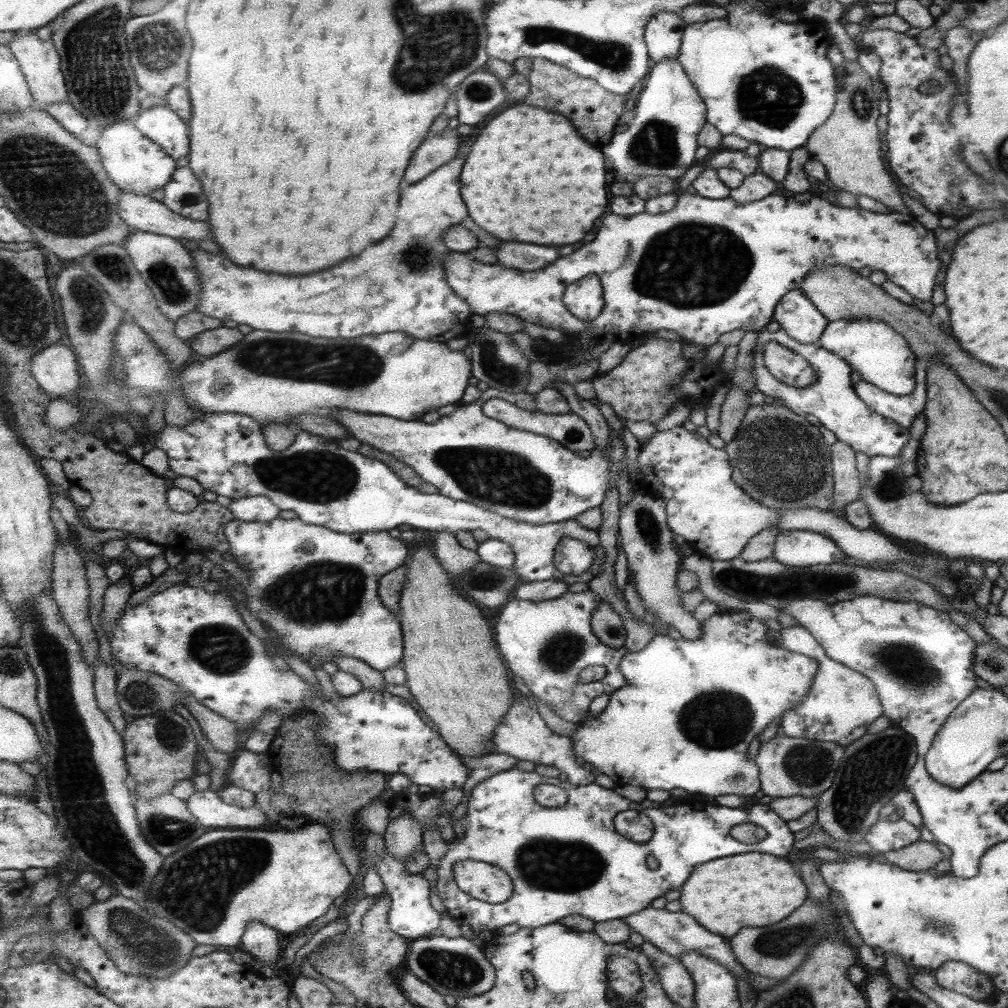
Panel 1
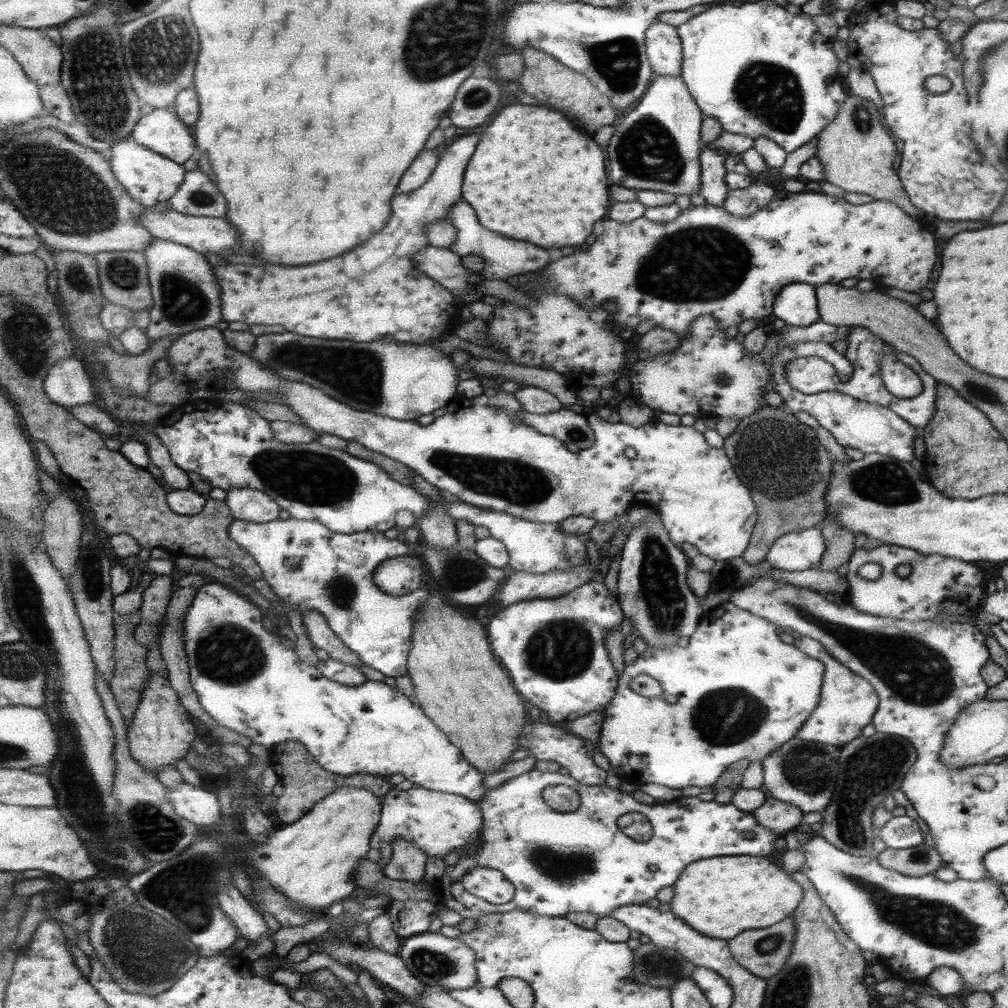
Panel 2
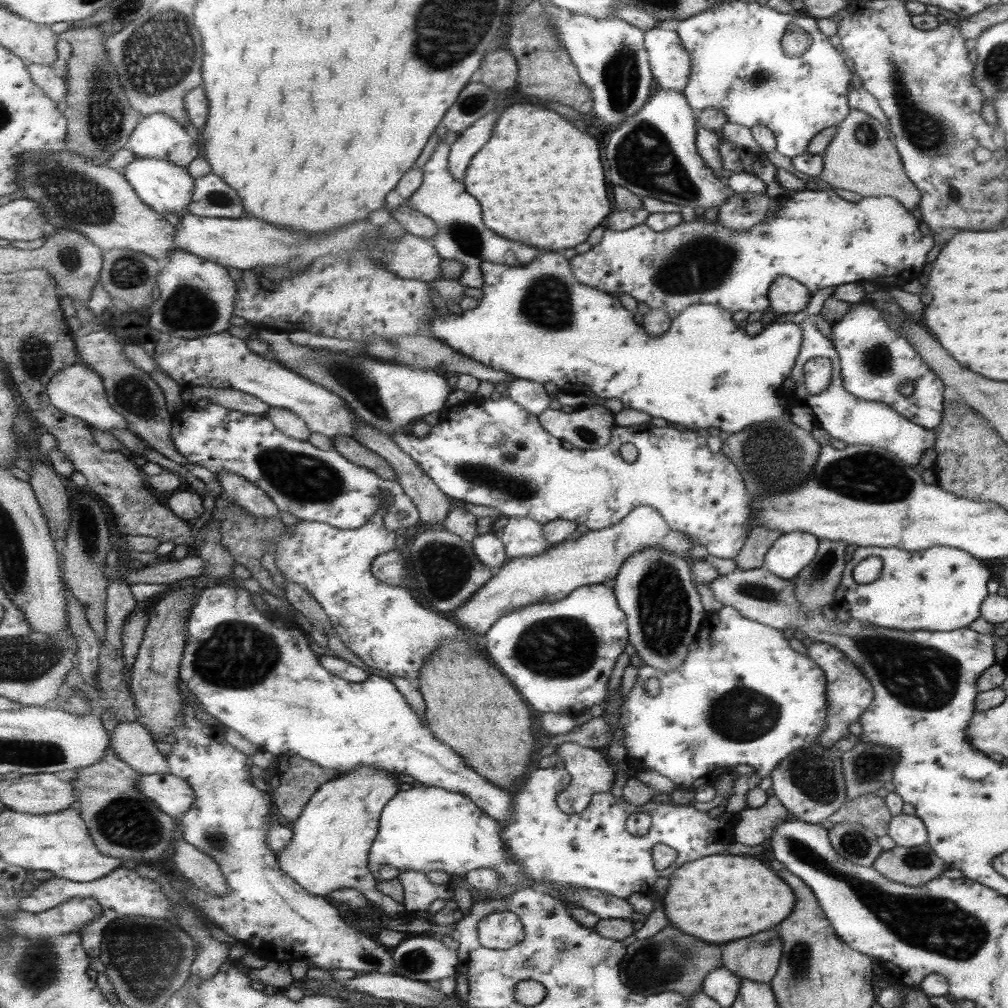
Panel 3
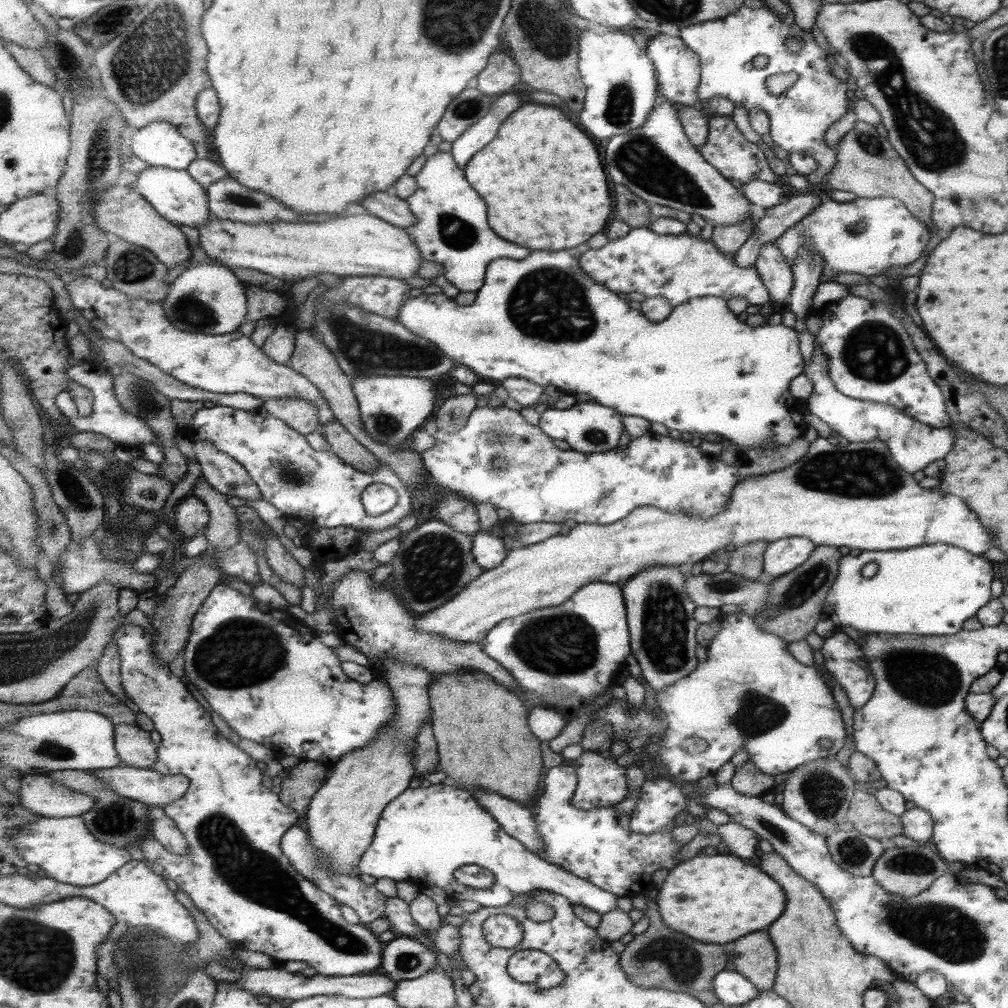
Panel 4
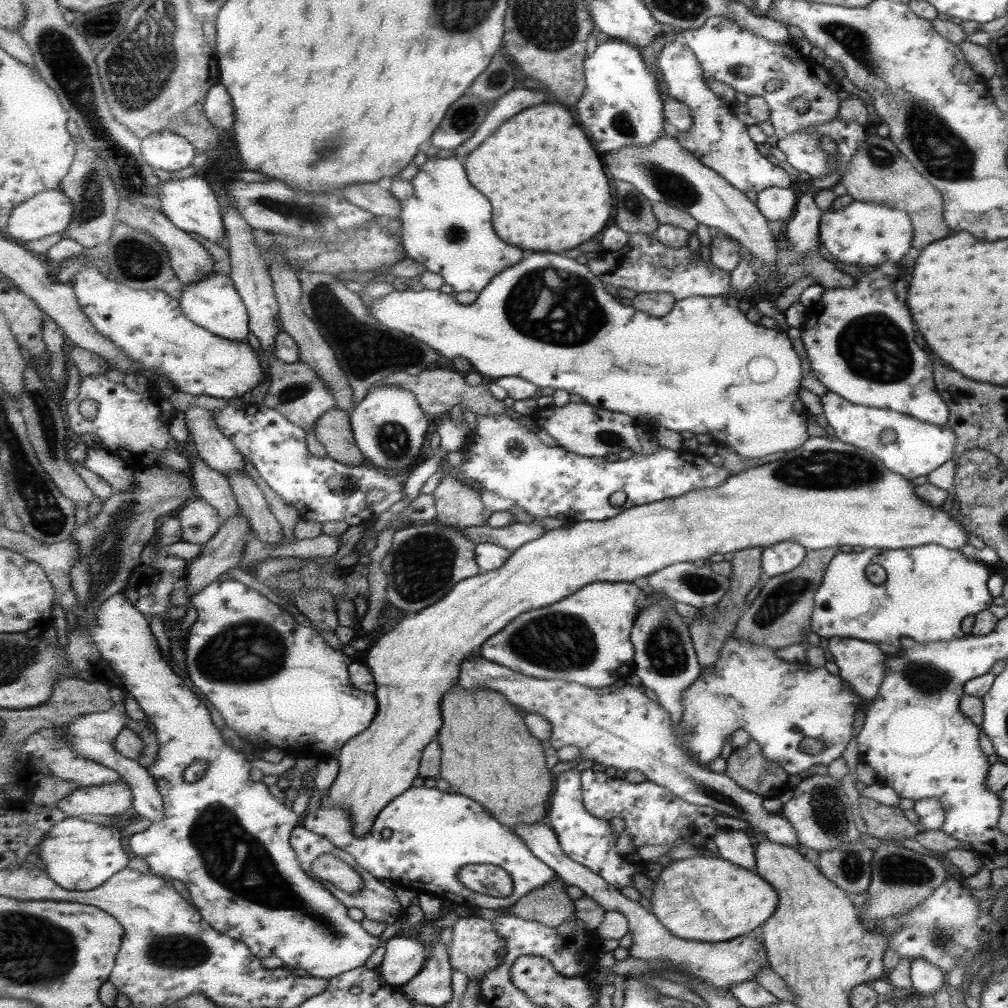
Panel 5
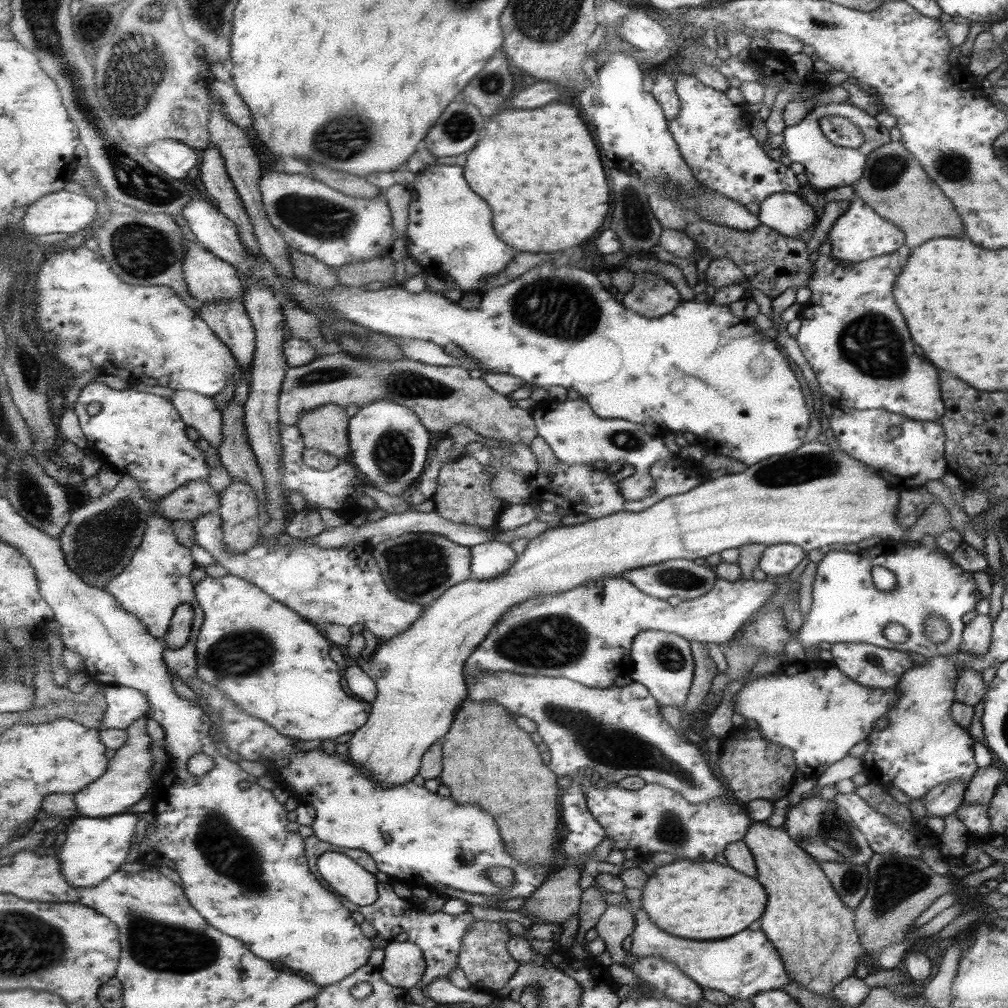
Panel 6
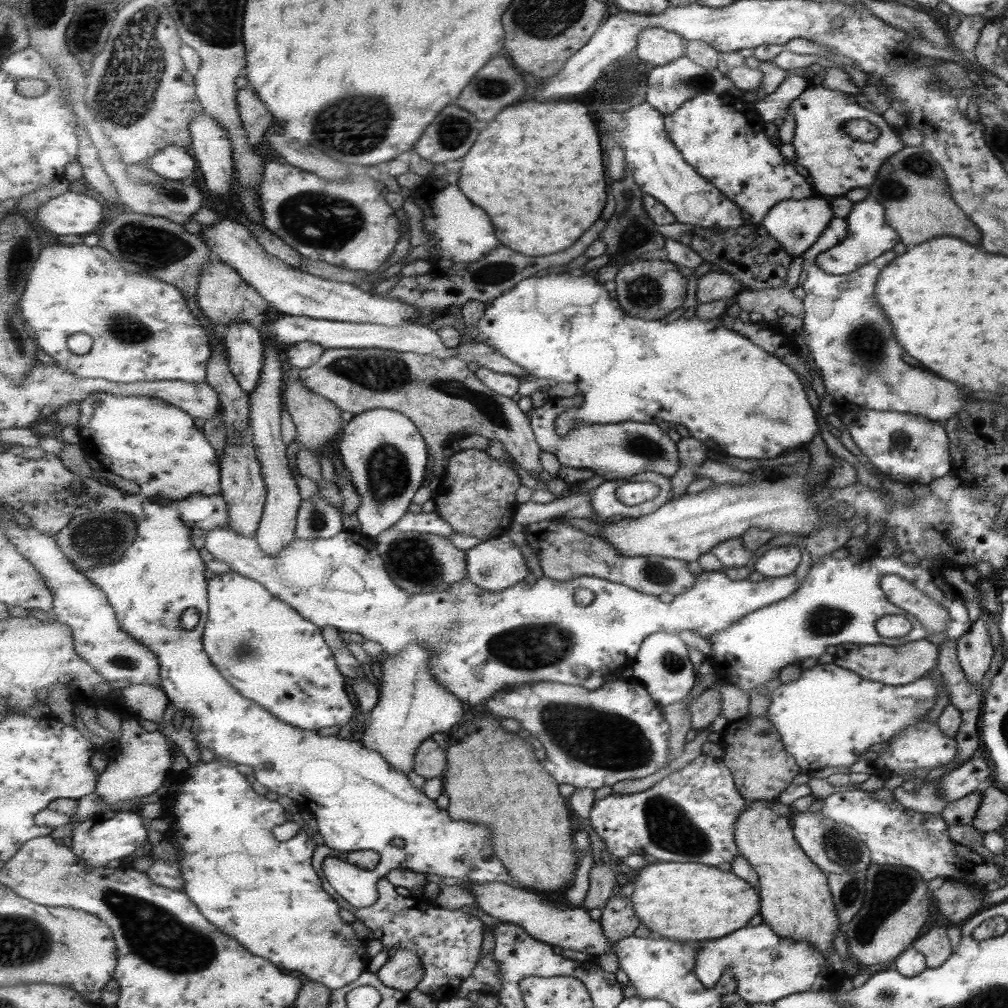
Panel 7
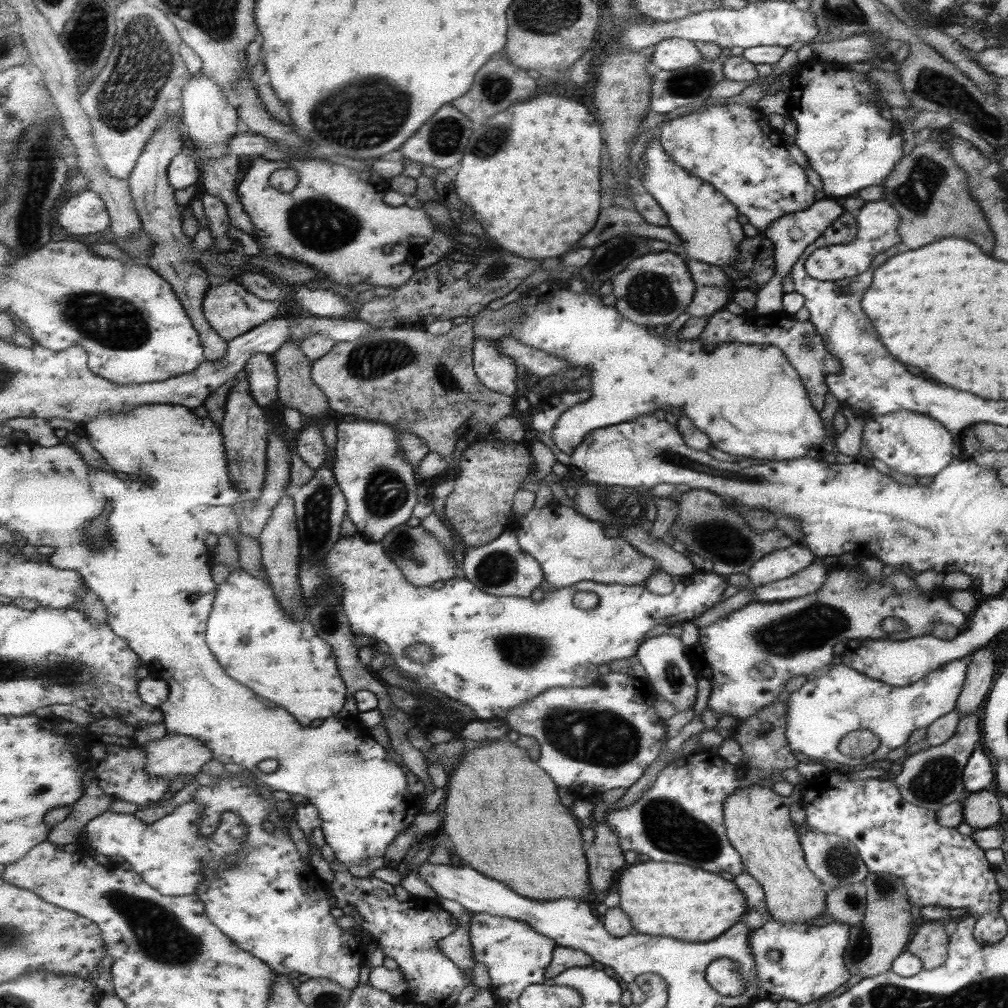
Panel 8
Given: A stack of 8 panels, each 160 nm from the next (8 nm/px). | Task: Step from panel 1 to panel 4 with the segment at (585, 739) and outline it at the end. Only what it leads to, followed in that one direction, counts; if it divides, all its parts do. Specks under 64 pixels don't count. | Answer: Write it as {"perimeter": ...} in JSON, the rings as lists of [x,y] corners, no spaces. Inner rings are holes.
{"perimeter":[[[743,612],[725,615],[719,635],[707,648],[707,656],[707,662],[699,663],[693,674],[678,680],[673,688],[662,690],[657,696],[657,703],[664,714],[660,731],[665,732],[661,736],[659,755],[669,770],[670,778],[696,784],[703,776],[717,772],[741,749],[745,749],[750,759],[771,776],[841,750],[845,729],[825,682],[817,678],[813,667],[803,666],[791,658],[783,640],[759,628],[754,617]],[[821,738],[831,742],[831,747],[823,752],[818,745]]]}

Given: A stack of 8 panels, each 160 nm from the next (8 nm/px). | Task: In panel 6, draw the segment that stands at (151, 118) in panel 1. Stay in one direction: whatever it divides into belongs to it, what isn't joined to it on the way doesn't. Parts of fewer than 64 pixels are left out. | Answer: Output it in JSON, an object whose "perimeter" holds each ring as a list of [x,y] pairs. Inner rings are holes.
{"perimeter":[[[165,139],[151,144],[145,154],[172,179],[187,180],[187,172],[201,162],[201,151],[182,141]]]}

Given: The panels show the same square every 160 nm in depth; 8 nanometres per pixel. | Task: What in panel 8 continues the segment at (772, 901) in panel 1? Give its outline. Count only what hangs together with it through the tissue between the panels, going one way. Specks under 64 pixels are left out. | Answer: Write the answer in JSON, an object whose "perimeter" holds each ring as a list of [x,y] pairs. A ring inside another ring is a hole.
{"perimeter":[[[635,862],[621,874],[618,881],[621,909],[630,916],[639,933],[665,935],[682,941],[710,941],[741,922],[749,910],[747,897],[735,881],[725,880],[717,874],[673,862]]]}

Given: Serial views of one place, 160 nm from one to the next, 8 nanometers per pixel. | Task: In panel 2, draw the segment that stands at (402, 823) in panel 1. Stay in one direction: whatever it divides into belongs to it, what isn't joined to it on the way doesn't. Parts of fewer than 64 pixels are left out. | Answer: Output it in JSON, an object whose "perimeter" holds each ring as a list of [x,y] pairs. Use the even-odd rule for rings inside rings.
{"perimeter":[[[397,839],[392,844],[392,858],[382,871],[387,878],[406,880],[407,882],[424,882],[426,865],[429,861],[427,852],[405,839]]]}

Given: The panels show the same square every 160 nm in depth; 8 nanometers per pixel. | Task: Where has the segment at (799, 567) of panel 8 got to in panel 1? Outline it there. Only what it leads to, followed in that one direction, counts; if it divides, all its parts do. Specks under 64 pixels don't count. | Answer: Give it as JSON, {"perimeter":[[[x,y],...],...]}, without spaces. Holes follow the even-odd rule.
{"perimeter":[[[795,529],[778,532],[771,558],[787,566],[805,567],[842,562],[843,555],[830,537],[807,529]]]}

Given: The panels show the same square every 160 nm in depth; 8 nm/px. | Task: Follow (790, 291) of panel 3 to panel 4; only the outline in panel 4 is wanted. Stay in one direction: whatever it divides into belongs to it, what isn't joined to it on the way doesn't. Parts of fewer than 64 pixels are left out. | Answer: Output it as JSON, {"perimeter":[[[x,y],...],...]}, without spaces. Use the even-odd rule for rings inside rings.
{"perimeter":[[[767,241],[762,246],[754,265],[762,276],[762,281],[767,285],[772,302],[776,305],[786,302],[794,281],[790,265],[784,261],[784,256],[774,241]]]}

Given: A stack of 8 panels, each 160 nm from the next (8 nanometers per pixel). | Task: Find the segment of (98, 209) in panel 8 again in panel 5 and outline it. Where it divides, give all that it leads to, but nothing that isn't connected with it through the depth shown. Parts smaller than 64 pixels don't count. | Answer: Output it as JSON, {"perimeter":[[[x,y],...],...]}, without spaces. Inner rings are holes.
{"perimeter":[[[60,189],[40,192],[37,196],[26,200],[4,218],[4,229],[7,237],[19,240],[39,240],[51,234],[65,234],[74,218],[74,202]]]}

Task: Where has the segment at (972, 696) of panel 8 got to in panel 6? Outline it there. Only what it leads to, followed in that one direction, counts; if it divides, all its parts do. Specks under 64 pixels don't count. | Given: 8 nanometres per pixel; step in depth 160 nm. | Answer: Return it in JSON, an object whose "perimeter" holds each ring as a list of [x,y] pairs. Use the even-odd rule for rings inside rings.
{"perimeter":[[[976,615],[968,624],[964,624],[958,650],[982,656],[988,651],[992,632],[992,622],[987,615]]]}

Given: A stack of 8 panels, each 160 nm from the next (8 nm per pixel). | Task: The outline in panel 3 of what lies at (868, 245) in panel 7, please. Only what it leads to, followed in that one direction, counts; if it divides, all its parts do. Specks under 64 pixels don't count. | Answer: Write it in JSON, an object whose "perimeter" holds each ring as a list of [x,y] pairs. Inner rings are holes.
{"perimeter":[[[818,188],[816,190],[803,189],[793,191],[793,194],[790,195],[791,198],[783,198],[783,200],[777,198],[777,204],[779,204],[780,207],[777,209],[774,217],[756,224],[749,232],[736,232],[736,230],[727,228],[724,224],[718,222],[718,220],[709,222],[704,215],[696,216],[694,221],[683,222],[679,226],[675,226],[663,232],[657,232],[655,229],[647,226],[647,223],[634,226],[624,231],[607,230],[601,244],[593,246],[593,248],[585,252],[585,254],[579,254],[579,256],[570,259],[571,264],[573,264],[572,269],[574,270],[574,275],[583,284],[591,285],[593,288],[603,289],[609,294],[611,292],[629,294],[635,300],[645,302],[651,309],[664,310],[667,314],[670,314],[673,320],[686,308],[694,304],[716,304],[721,308],[726,308],[732,313],[737,312],[737,310],[744,310],[749,314],[767,311],[767,304],[770,304],[770,302],[767,302],[767,286],[770,286],[770,284],[774,282],[774,278],[778,276],[791,277],[793,280],[799,281],[801,284],[806,285],[810,294],[813,295],[820,288],[862,281],[873,282],[883,289],[888,287],[901,287],[906,282],[913,280],[915,276],[919,276],[919,272],[923,270],[925,254],[927,254],[929,248],[933,246],[933,238],[929,240],[927,236],[921,235],[917,228],[917,221],[915,221],[910,211],[903,208],[902,204],[899,204],[898,200],[889,198],[888,196],[868,196],[861,197],[861,200],[855,202],[847,202],[840,196],[837,196],[831,189],[819,190]]]}

